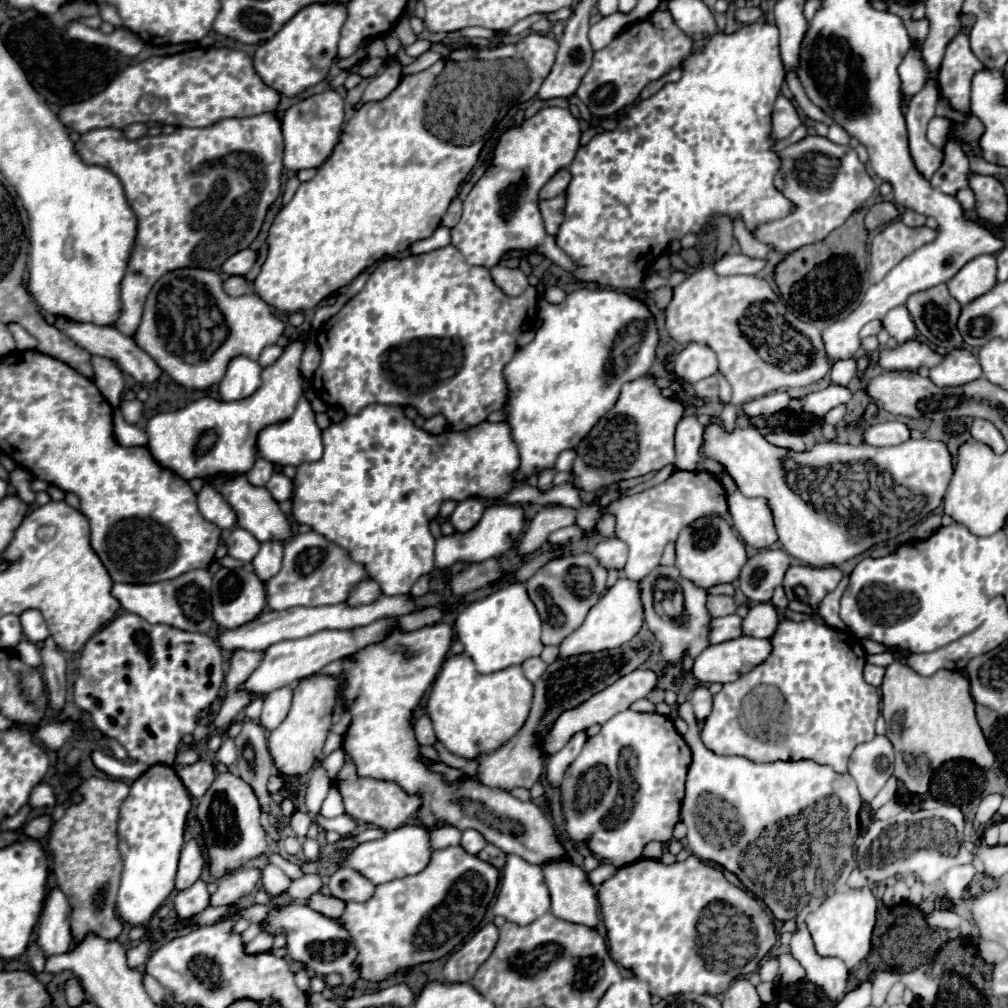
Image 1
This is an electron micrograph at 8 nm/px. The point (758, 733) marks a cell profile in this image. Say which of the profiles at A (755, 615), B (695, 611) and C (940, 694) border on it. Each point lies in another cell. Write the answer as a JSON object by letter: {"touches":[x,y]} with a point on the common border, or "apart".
{"A":{"touches":[775,628]},"B":"apart","C":{"touches":[880,701]}}

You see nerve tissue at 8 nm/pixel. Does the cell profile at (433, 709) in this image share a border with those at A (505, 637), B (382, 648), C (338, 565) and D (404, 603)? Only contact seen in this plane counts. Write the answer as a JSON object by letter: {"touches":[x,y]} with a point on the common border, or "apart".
{"A":{"touches":[490,672]},"B":{"touches":[436,676]},"C":"apart","D":"apart"}

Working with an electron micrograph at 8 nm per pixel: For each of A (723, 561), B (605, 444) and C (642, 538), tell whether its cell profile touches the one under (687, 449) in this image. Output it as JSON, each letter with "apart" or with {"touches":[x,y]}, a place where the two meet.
{"A":"apart","B":{"touches":[674,439]},"C":{"touches":[687,470]}}

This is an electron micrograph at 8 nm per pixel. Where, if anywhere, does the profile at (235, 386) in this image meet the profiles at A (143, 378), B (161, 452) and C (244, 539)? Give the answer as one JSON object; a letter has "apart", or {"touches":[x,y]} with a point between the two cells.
{"A":"apart","B":{"touches":[246,396]},"C":"apart"}

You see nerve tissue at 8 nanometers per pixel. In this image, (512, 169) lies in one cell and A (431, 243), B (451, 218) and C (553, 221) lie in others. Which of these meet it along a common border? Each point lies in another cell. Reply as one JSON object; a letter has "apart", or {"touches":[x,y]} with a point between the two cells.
{"A":{"touches":[450,235]},"B":{"touches":[460,216]},"C":{"touches":[540,213]}}

